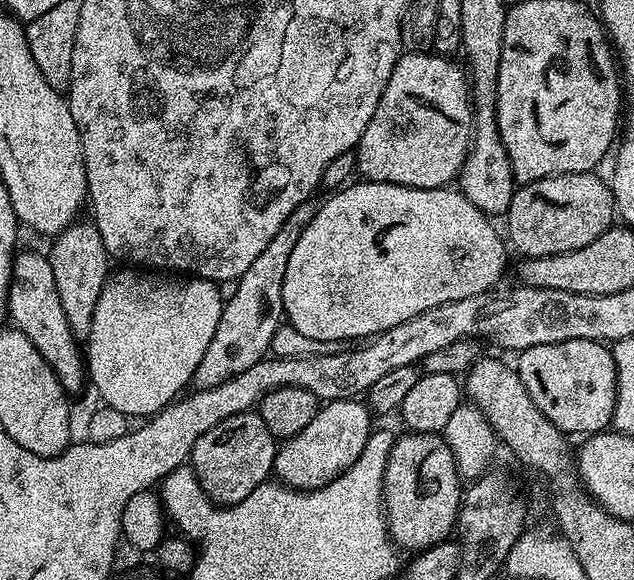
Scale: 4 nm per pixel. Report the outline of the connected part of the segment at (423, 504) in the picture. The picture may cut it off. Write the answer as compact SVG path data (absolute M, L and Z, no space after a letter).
M408 431L401 439L393 438L392 448L388 450L384 474L384 519L388 522L388 534L391 535L397 548L405 552L408 550L412 551L410 553L419 553L445 542L453 534L456 526L461 498L462 476L456 467L454 453L443 434L430 431Z

